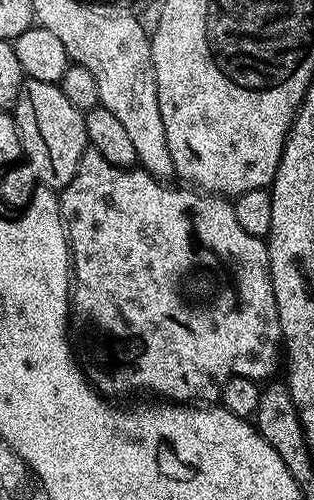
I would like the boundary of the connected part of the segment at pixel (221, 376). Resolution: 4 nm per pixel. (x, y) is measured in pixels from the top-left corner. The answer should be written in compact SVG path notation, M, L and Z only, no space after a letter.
M86 147L86 148L85 148L85 150L84 150L84 151L83 151L83 155L82 155L82 156L81 156L81 158L80 158L80 159L79 159L79 167L75 167L75 175L74 175L74 176L73 176L73 178L72 178L72 179L71 179L71 183L67 183L67 184L66 184L66 185L65 185L65 187L64 187L64 189L62 189L62 190L60 190L60 193L59 193L59 200L60 200L60 202L61 202L61 219L62 219L62 221L64 221L64 222L65 222L65 235L66 235L66 237L68 237L68 238L69 238L69 251L70 251L70 254L71 254L71 273L72 273L72 276L73 276L73 277L74 277L74 278L75 278L75 284L74 284L74 285L73 285L73 286L72 286L72 289L71 289L71 313L72 313L72 316L73 316L73 318L72 318L72 321L71 321L71 325L72 325L72 328L73 328L73 329L74 329L74 330L75 330L75 333L76 333L76 336L77 336L77 333L78 333L78 335L79 335L79 336L81 336L81 337L82 337L82 339L83 339L83 340L85 340L85 349L86 349L86 351L87 351L87 352L89 352L89 353L90 353L90 355L91 355L91 356L93 356L93 357L94 357L94 359L95 359L95 360L97 360L97 361L89 361L89 362L87 362L87 363L86 363L86 362L84 362L84 365L83 365L83 372L84 372L84 374L85 374L85 376L86 376L86 377L88 377L88 378L89 378L89 380L90 380L90 382L91 382L91 384L92 384L92 386L93 386L93 388L94 388L94 389L96 389L96 390L97 390L97 392L98 392L98 393L100 393L100 394L102 394L102 395L104 395L104 396L105 396L105 397L106 397L106 398L109 398L109 399L121 399L121 398L117 398L117 397L121 397L121 396L123 396L123 395L124 395L124 393L141 393L141 392L143 392L143 391L144 391L144 389L146 389L146 391L147 391L147 392L149 392L149 393L154 393L154 395L155 395L155 396L157 396L157 397L154 397L154 398L157 398L157 399L164 399L164 400L165 400L165 401L166 401L166 402L169 402L169 403L213 403L213 402L216 402L216 401L217 401L217 400L218 400L218 398L220 398L220 396L221 396L221 387L222 387L222 386L223 386L223 385L225 385L225 384L226 384L226 383L227 383L227 379L231 379L231 378L232 378L232 377L248 377L248 378L249 378L249 380L251 380L251 381L256 381L256 382L258 382L258 383L261 383L261 382L264 382L264 381L265 381L265 380L266 380L266 379L269 379L269 378L265 378L265 379L264 379L264 377L269 377L269 376L271 376L271 375L272 375L272 373L273 373L273 368L275 368L275 367L276 367L276 365L277 365L277 368L278 368L278 365L279 365L279 350L280 350L280 349L281 349L281 348L282 348L282 345L283 345L283 342L282 342L282 340L281 340L281 324L280 324L280 323L279 323L279 311L278 311L278 310L277 310L277 308L276 308L276 307L275 307L275 291L274 291L274 290L273 290L273 288L272 288L272 287L271 287L271 275L270 275L270 274L269 274L269 246L268 246L268 244L266 244L266 242L265 242L265 241L264 241L264 240L262 240L262 238L260 238L260 237L252 237L252 236L251 236L251 235L249 235L249 234L248 234L248 233L247 233L247 231L243 231L243 227L241 227L241 226L240 226L240 225L239 225L239 221L238 221L238 219L236 219L236 215L235 215L235 211L234 211L234 202L233 202L233 201L232 201L232 200L229 200L229 199L226 199L226 198L225 198L225 197L224 197L224 196L221 196L221 195L214 195L214 194L212 194L212 193L210 193L210 192L208 192L208 191L198 191L198 190L197 190L197 189L196 189L196 188L193 188L193 187L181 187L181 188L185 188L185 189L157 189L157 185L159 185L159 181L158 181L158 178L155 178L155 177L152 177L152 175L151 175L151 174L149 174L149 173L148 173L148 171L147 171L147 170L145 170L145 169L143 169L143 168L140 168L140 167L134 167L134 168L131 168L131 169L120 169L120 168L119 168L119 167L115 167L115 166L114 166L114 165L112 165L112 164L111 164L111 163L107 163L107 159L103 159L103 155L99 155L99 151L95 151L95 150L94 150L94 149L90 149L90 148L88 148L88 147Z

